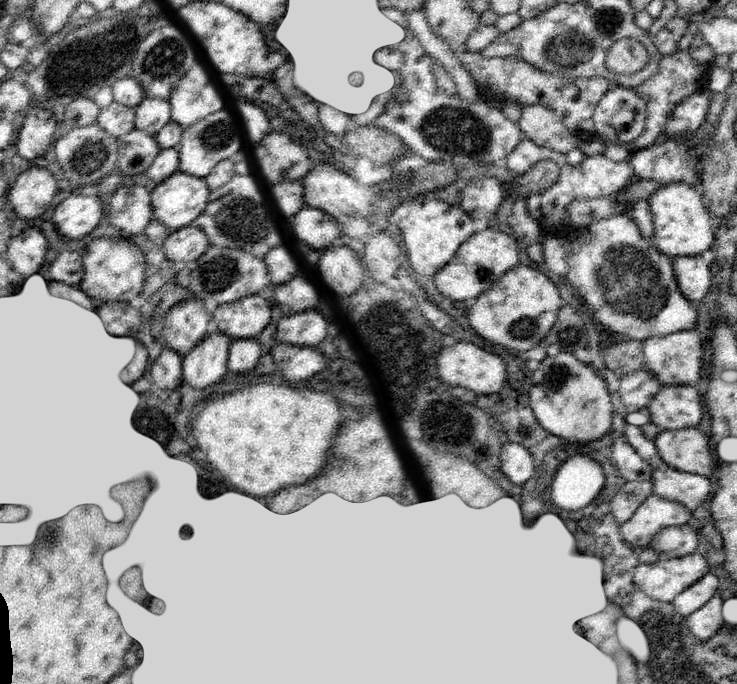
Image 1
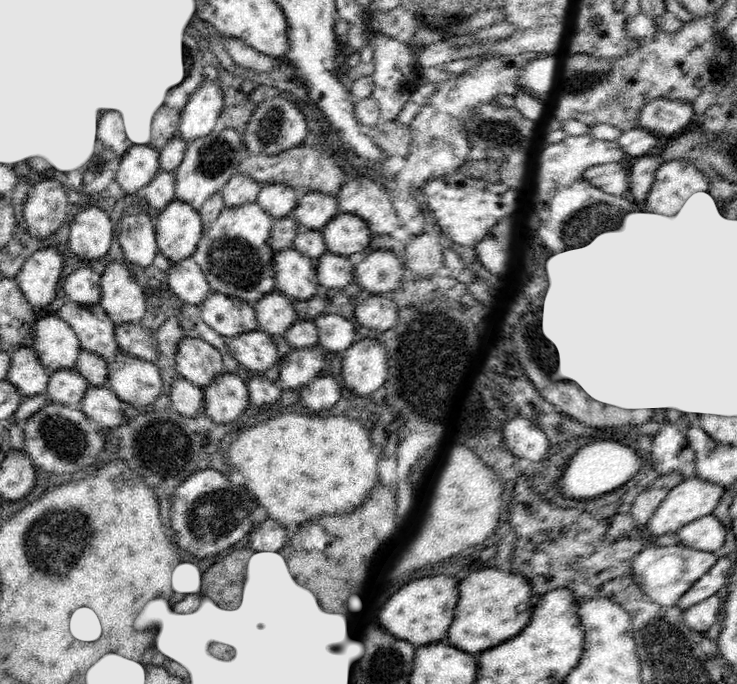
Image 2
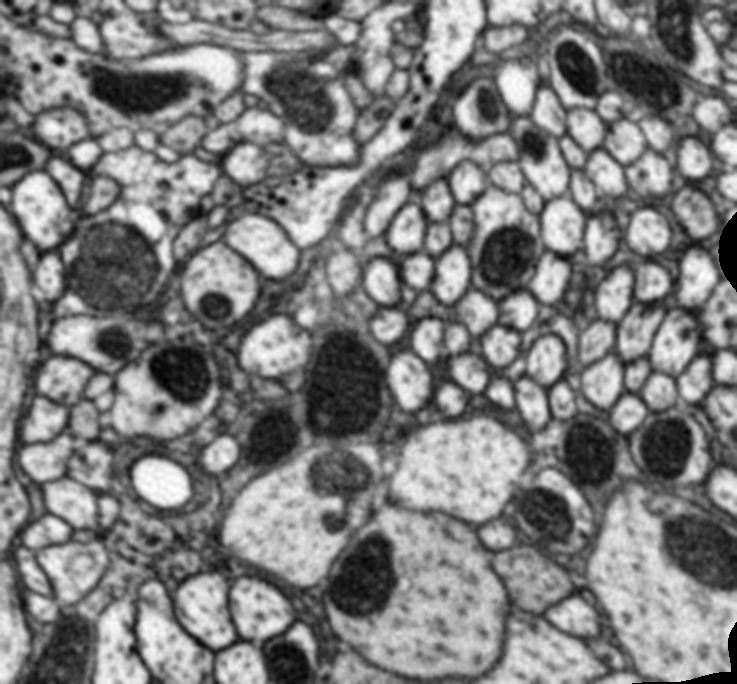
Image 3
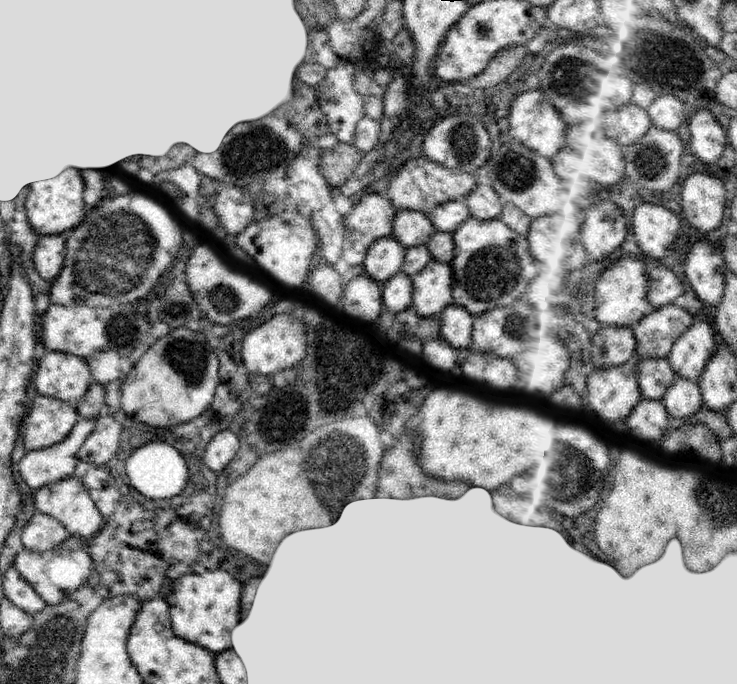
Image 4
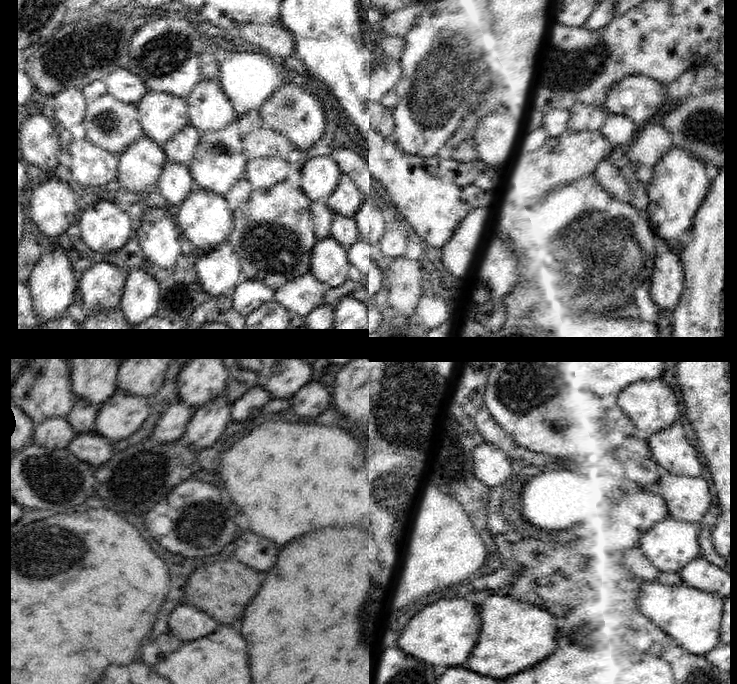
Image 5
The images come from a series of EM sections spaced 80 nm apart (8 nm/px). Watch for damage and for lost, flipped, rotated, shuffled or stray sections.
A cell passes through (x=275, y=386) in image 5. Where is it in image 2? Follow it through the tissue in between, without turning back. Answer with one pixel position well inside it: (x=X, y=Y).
(x=300, y=368)

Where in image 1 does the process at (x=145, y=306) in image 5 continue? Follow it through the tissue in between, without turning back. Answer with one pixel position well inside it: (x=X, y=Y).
(x=113, y=269)

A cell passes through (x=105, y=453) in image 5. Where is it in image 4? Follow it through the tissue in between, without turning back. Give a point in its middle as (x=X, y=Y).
(x=649, y=422)

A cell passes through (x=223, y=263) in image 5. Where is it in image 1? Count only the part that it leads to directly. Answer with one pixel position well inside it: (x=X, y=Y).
(x=183, y=245)

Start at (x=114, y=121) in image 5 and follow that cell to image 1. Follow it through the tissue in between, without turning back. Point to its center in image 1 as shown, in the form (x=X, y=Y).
(x=116, y=120)

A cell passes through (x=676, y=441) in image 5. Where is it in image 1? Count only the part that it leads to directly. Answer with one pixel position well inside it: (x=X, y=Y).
(x=687, y=450)

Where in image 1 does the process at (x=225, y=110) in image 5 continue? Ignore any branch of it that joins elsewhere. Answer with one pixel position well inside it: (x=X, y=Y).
(x=201, y=92)

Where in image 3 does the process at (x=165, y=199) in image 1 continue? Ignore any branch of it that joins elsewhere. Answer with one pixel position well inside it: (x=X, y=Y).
(x=564, y=224)

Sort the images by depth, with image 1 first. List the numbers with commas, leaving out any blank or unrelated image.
1, 4, 2, 3, 5

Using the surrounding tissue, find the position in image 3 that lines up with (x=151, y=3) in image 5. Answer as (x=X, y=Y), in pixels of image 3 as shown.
(x=586, y=25)

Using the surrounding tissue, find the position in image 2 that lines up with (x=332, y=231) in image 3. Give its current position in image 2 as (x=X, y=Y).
(x=435, y=229)

